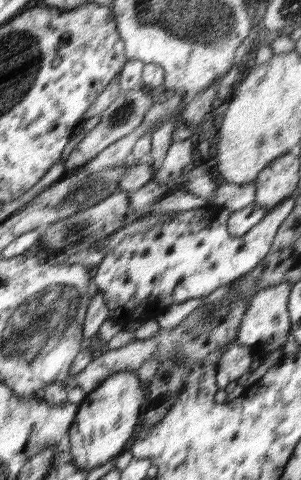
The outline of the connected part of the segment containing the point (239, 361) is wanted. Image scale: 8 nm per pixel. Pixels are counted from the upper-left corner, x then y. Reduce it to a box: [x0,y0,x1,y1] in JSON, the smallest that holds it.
[216,345,253,389]

